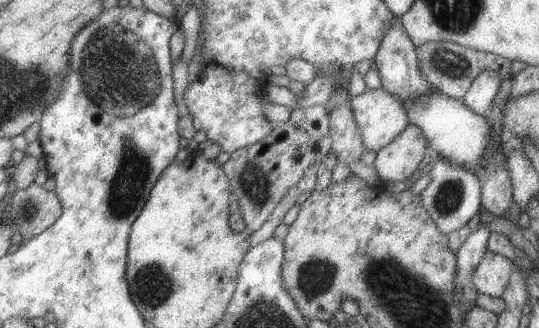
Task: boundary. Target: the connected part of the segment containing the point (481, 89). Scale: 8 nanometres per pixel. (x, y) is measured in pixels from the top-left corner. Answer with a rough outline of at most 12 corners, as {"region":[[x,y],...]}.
{"region":[[483,71],[461,99],[485,117],[502,81],[496,72]]}

